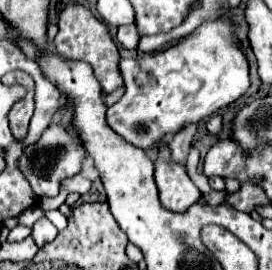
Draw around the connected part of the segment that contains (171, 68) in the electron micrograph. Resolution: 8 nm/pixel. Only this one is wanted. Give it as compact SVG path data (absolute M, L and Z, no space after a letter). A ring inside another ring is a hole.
M222 17L200 25L192 35L166 51L140 59L122 59L120 71L126 91L118 103L108 107L106 123L124 141L142 151L162 141L162 137L174 135L234 103L250 85L248 63L238 49L234 25Z

